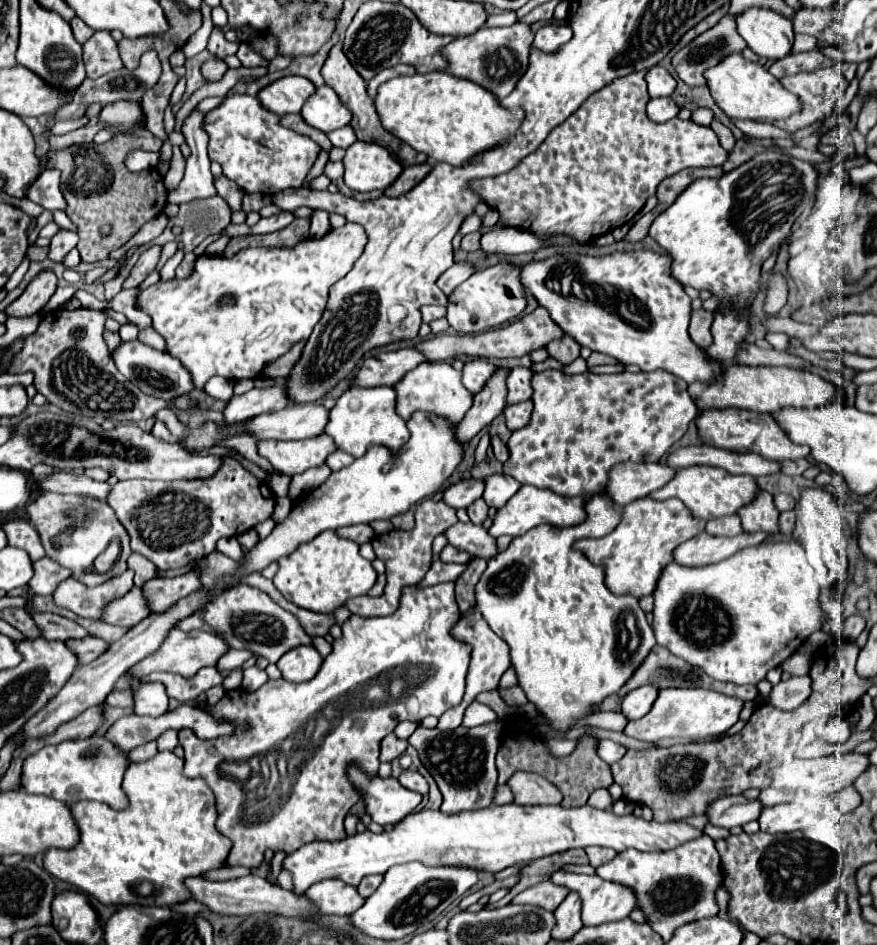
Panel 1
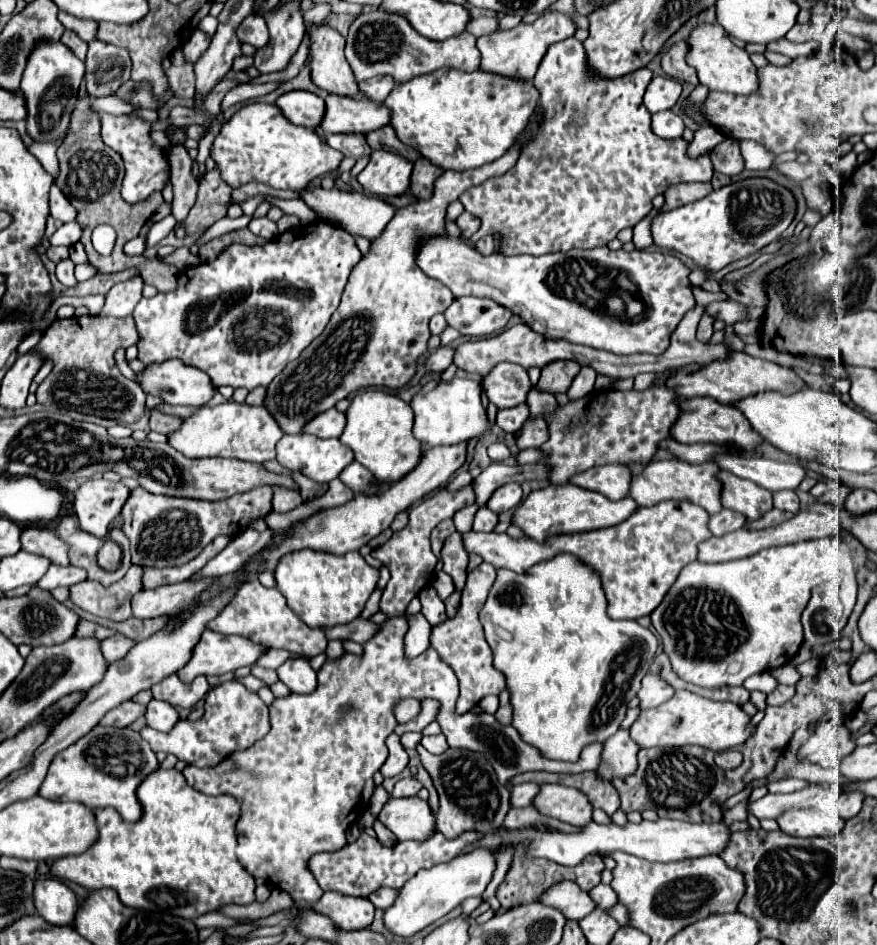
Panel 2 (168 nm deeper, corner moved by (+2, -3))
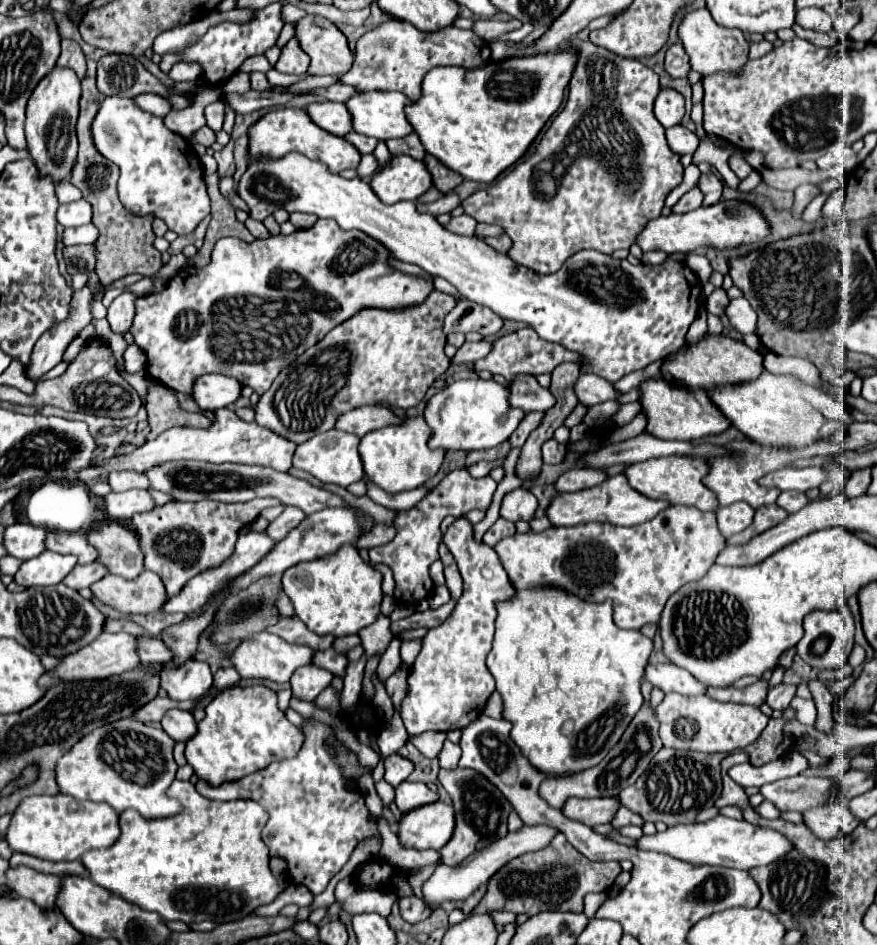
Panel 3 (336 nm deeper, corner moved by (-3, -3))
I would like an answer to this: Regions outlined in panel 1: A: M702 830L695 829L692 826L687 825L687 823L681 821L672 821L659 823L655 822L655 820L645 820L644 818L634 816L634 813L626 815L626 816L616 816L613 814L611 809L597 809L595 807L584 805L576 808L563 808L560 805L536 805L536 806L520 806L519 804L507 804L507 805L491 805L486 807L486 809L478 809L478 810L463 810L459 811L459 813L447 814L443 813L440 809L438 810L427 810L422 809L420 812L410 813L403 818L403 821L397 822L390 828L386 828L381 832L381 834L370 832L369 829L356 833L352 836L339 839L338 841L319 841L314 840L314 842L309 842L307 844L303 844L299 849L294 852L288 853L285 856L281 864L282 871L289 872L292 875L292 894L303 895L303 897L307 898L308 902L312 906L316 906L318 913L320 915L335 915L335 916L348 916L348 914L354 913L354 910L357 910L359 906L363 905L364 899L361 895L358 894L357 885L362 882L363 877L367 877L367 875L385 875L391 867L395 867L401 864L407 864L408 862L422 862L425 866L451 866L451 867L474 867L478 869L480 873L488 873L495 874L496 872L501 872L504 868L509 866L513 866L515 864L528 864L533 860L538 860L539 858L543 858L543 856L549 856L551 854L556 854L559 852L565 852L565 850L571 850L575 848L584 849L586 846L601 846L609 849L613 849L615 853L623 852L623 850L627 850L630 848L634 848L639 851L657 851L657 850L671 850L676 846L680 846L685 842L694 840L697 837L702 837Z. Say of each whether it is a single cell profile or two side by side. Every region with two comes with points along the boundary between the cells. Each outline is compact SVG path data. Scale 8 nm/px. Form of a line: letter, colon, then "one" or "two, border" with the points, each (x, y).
A: two, border (355, 887), (338, 877), (327, 877), (311, 885), (303, 894)

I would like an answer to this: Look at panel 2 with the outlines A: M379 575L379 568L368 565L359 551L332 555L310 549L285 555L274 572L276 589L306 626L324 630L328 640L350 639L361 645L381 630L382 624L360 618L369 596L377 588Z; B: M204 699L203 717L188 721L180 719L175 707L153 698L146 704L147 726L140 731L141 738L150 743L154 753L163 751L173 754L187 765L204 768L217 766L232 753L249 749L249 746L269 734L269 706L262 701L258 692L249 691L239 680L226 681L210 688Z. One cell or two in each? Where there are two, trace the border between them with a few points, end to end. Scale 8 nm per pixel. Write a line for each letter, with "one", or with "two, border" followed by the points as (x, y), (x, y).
A: two, border (359, 617), (357, 616), (346, 624), (336, 624), (330, 628), (323, 629)
B: two, border (180, 719), (166, 732), (147, 726)

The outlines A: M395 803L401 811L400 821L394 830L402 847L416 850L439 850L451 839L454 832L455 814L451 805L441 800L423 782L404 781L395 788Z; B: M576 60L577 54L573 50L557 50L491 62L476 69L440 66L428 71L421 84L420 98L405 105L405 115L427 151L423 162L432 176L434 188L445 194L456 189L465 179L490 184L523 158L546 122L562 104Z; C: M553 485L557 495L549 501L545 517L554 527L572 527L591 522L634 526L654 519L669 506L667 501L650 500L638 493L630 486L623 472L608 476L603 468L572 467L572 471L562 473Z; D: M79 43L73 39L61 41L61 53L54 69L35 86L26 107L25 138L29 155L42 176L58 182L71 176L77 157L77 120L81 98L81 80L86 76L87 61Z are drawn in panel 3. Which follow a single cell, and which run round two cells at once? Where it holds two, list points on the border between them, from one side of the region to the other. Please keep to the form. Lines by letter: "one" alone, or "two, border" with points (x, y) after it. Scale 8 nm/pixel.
A: two, border (438, 800), (419, 804), (401, 813)
B: two, border (427, 154), (435, 156), (449, 168), (455, 170), (463, 179)
C: two, border (609, 478), (582, 490), (557, 492)
D: two, border (57, 65), (70, 67), (80, 80)

